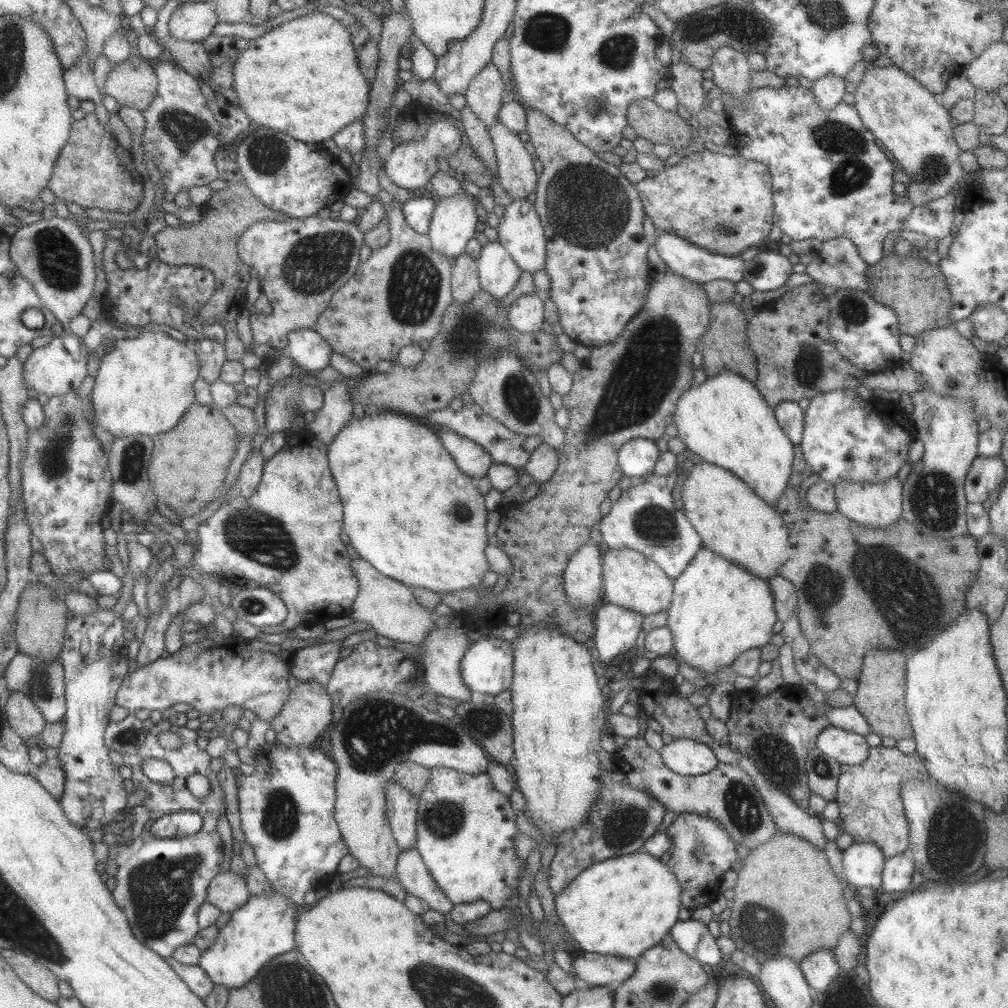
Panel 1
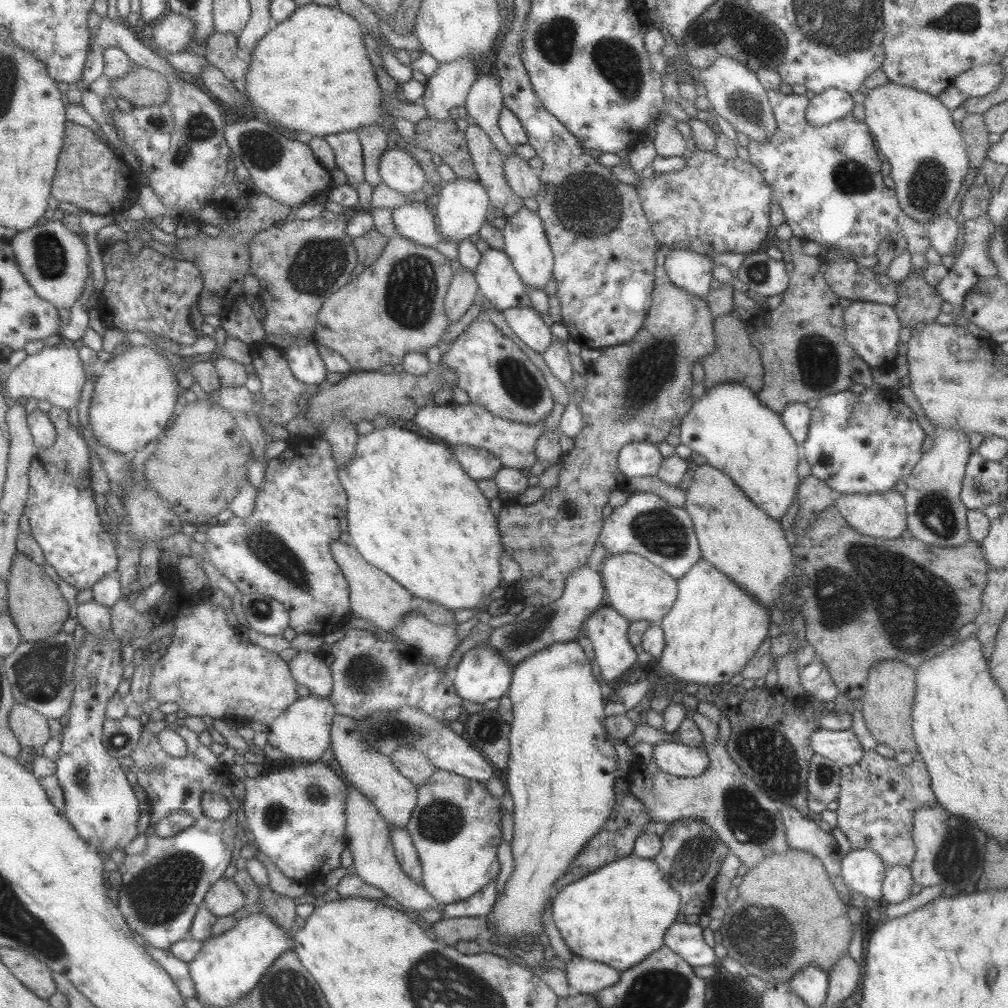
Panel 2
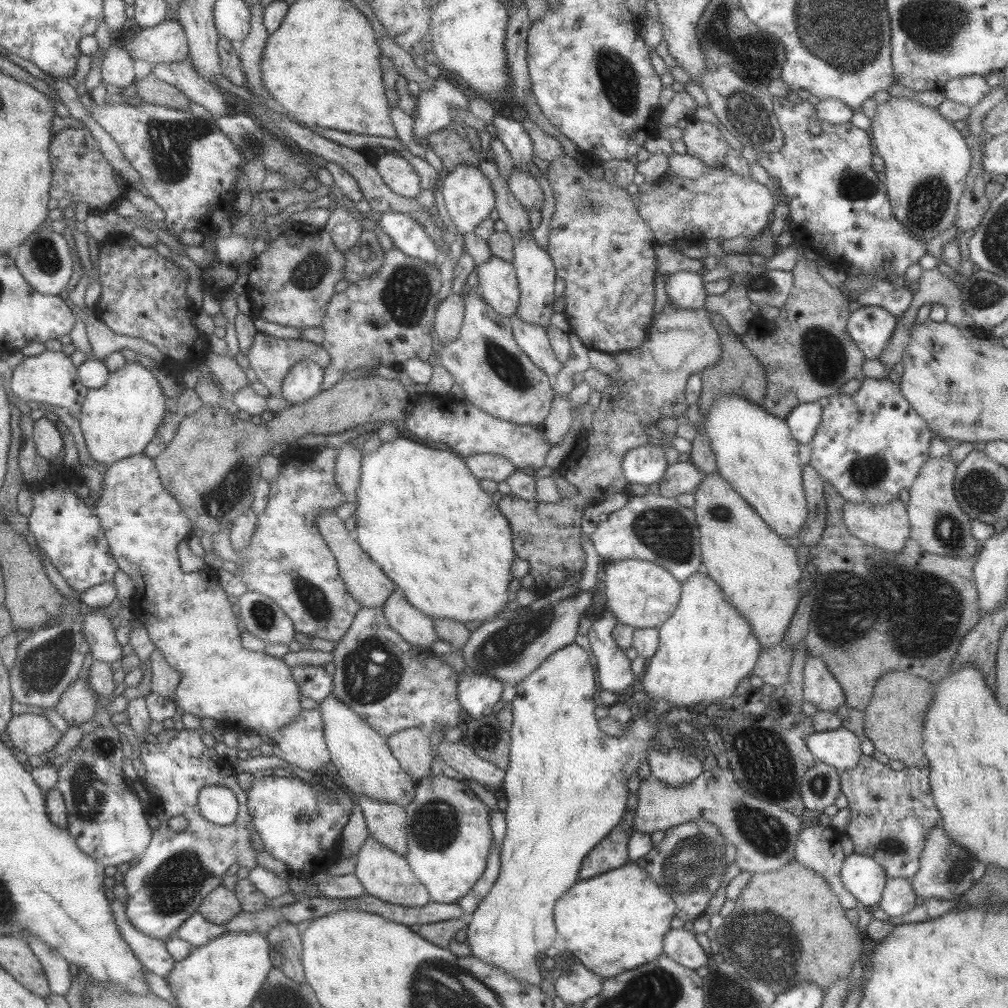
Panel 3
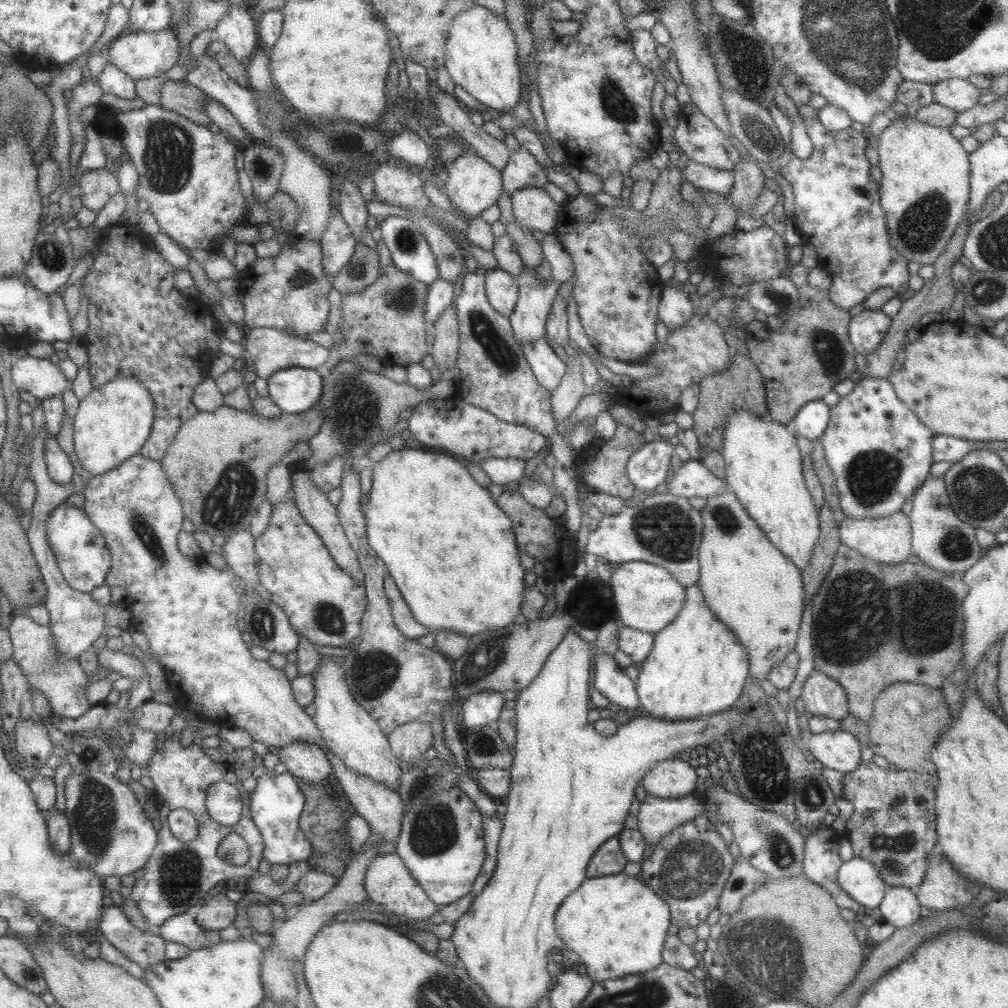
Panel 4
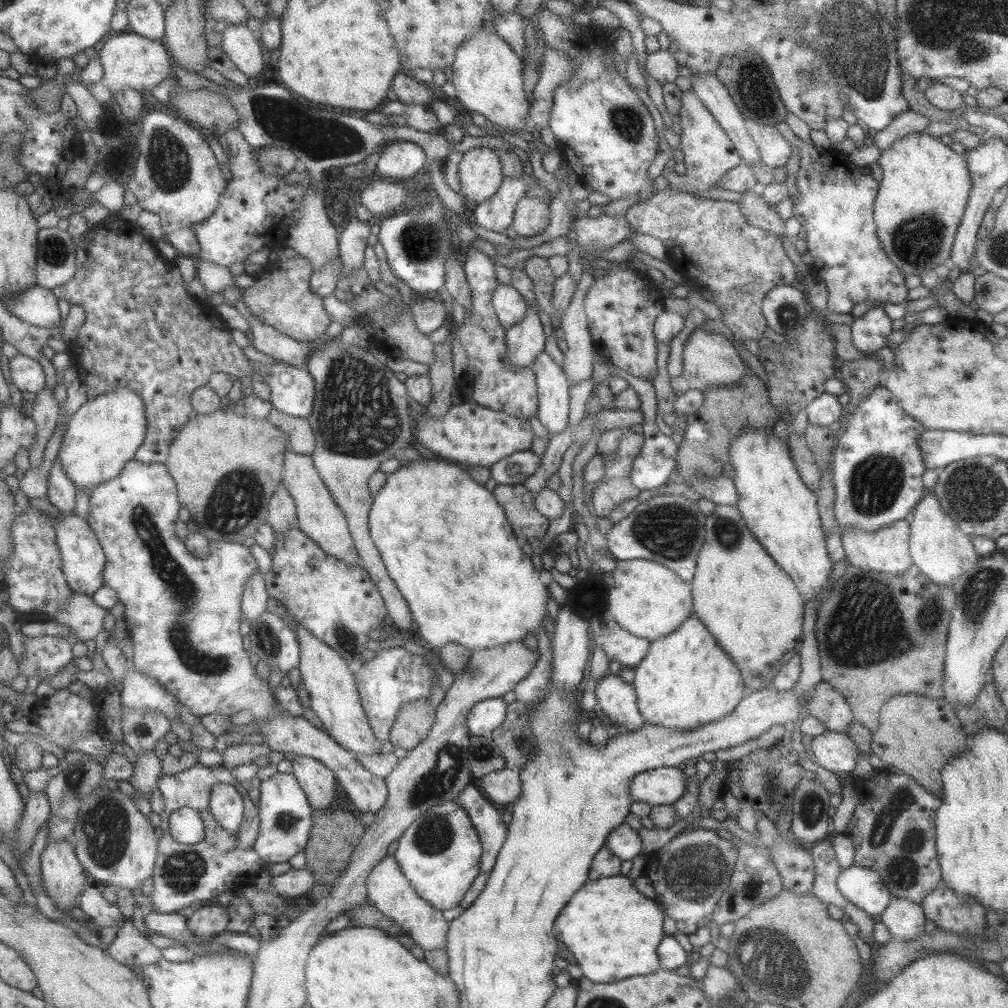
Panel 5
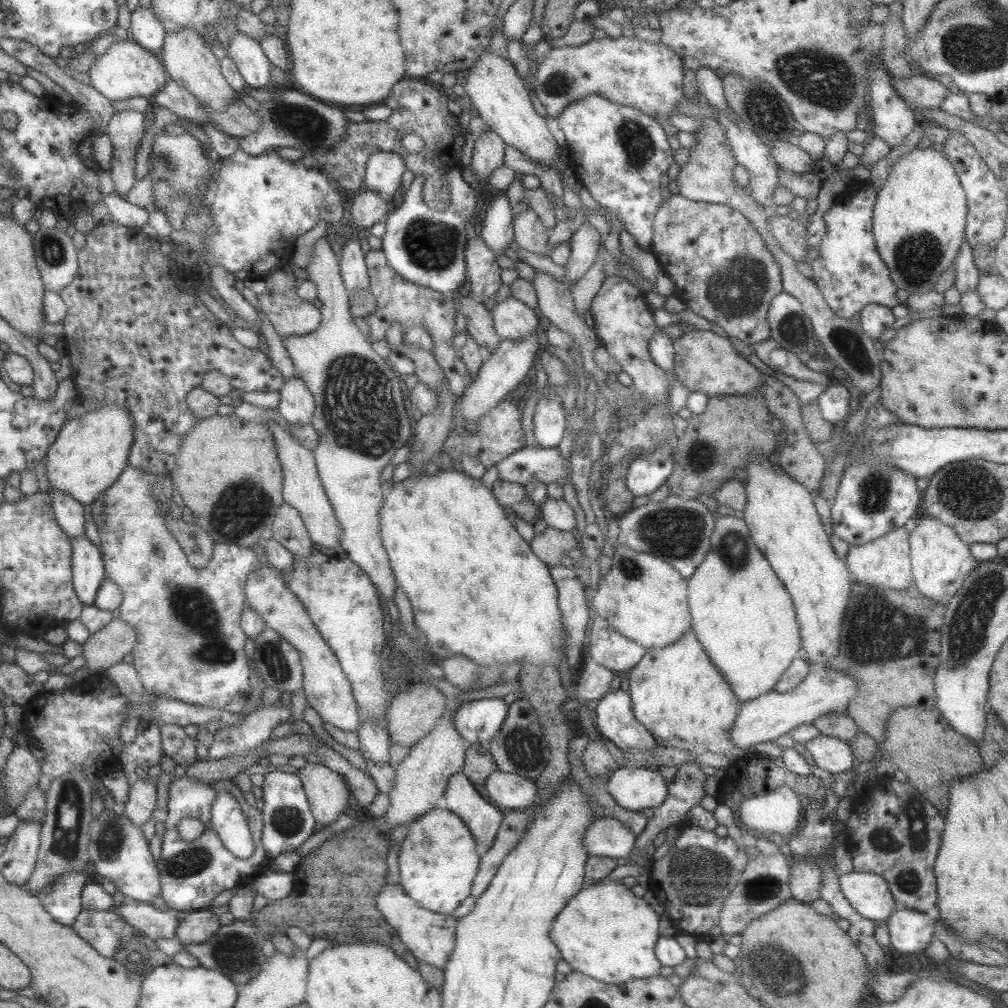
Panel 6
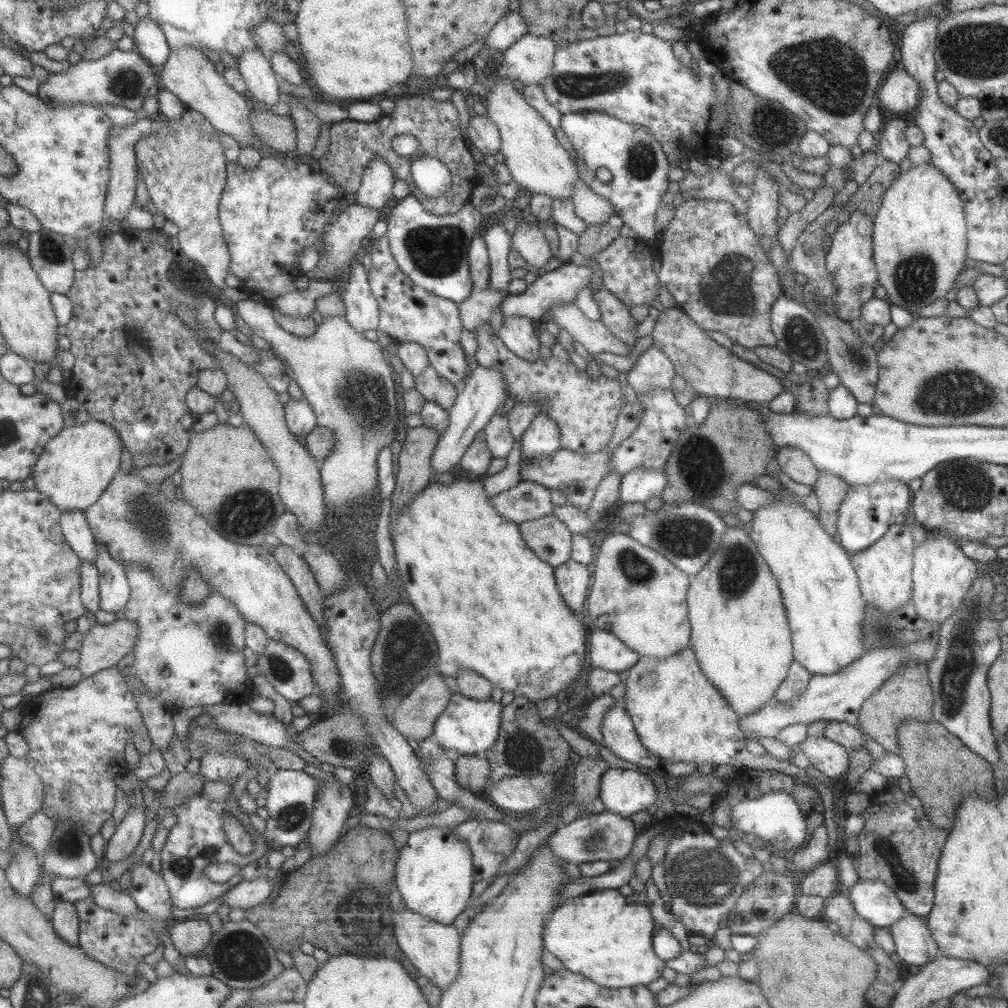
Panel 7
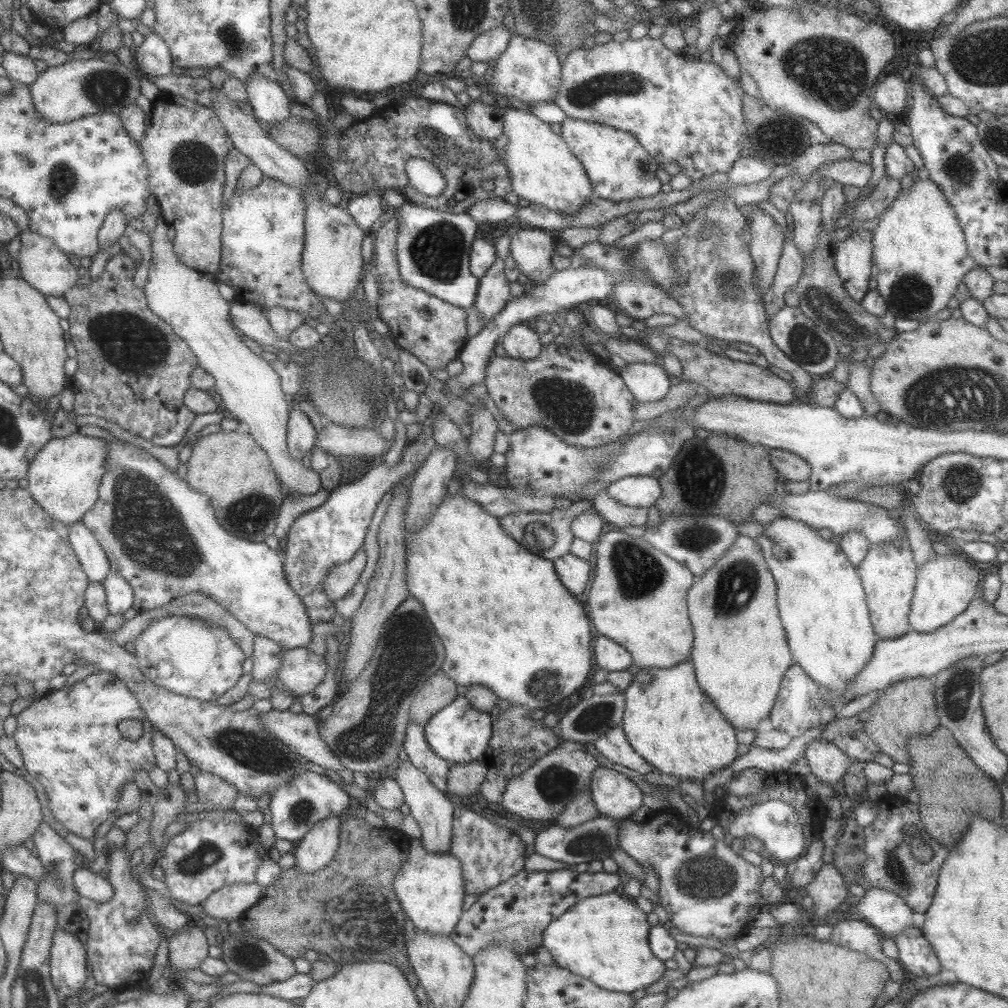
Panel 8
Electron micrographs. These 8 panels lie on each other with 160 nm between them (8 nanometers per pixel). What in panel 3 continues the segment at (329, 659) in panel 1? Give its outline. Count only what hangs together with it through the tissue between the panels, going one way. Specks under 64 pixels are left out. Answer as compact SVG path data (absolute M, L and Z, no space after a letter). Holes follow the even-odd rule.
M296 665L290 668L290 673L301 697L320 703L332 692L332 678L321 665Z

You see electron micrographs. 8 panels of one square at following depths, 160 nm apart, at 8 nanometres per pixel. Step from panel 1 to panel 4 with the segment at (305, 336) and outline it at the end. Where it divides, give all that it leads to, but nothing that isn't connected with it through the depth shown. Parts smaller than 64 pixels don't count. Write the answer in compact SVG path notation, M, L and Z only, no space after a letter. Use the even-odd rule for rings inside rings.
M281 368L266 380L268 397L282 413L301 413L319 400L322 391L320 370Z

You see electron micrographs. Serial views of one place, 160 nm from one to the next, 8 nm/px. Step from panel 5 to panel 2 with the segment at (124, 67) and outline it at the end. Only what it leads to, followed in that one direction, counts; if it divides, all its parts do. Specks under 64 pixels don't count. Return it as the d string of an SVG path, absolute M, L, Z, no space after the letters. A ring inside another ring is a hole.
M167 12L152 23L152 47L159 54L183 52L192 41L193 23L176 12Z

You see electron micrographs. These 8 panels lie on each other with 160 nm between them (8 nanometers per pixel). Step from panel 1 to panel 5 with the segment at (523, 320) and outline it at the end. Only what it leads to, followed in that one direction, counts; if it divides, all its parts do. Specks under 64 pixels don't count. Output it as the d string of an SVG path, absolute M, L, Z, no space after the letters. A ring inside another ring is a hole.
M544 350L531 365L536 377L537 420L553 437L568 428L569 382L562 368L555 364Z

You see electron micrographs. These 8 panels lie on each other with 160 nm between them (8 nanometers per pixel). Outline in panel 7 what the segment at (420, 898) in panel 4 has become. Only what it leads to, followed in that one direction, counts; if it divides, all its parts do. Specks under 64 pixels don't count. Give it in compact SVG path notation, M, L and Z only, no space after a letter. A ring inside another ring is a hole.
M406 907L400 912L391 912L393 931L397 944L401 952L405 954L406 959L418 970L418 974L430 980L437 988L445 990L459 974L459 951L460 951L460 934L457 929L451 925L435 923L421 915L417 915Z

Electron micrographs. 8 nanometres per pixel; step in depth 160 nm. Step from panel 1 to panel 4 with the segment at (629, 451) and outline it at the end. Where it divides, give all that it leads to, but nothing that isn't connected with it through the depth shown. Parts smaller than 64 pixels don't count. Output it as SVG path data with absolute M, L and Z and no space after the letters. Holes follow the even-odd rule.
M653 439L633 451L625 467L631 484L648 493L661 490L671 472L669 458L674 455L673 449L667 440Z

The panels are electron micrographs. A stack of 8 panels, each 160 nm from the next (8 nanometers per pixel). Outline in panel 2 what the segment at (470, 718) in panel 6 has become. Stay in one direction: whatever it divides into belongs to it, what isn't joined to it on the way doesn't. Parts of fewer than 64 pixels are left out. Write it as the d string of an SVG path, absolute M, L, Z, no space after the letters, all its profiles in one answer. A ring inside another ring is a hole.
M475 646L460 658L452 685L460 699L483 704L508 691L512 671L498 650Z

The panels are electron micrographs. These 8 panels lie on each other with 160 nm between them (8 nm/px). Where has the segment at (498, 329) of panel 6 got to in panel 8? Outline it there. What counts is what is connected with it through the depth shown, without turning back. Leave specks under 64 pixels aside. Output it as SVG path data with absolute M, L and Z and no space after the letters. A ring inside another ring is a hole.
M517 324L505 334L500 341L509 359L535 359L542 348L538 334L531 328Z

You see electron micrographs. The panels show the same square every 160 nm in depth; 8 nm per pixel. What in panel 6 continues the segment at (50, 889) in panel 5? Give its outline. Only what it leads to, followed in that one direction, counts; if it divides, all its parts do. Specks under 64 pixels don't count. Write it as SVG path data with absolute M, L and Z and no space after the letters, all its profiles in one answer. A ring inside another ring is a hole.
M64 872L60 878L51 882L51 891L40 898L43 909L53 921L71 927L75 918L82 912L81 889L85 884L85 872Z

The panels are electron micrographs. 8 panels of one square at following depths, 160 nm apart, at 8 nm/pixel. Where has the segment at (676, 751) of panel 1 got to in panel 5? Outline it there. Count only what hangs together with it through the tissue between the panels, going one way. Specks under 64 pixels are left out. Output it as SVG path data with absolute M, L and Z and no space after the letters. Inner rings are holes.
M659 767L631 777L629 801L673 805L685 793L685 776L677 767Z

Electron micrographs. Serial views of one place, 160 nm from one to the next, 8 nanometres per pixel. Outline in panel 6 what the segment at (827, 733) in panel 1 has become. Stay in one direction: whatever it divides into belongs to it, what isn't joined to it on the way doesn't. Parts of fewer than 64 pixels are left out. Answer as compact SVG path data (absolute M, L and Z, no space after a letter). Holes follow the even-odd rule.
M820 734L802 745L804 750L811 754L815 766L831 775L845 773L857 766L849 745L832 736Z

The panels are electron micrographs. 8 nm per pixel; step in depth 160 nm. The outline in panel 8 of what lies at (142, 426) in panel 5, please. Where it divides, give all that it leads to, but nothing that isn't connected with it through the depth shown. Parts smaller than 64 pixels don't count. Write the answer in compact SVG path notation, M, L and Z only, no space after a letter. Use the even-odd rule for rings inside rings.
M73 432L65 438L51 438L29 463L26 489L47 516L67 527L87 512L97 500L101 473L105 472L104 456L107 444L101 439L81 436Z

